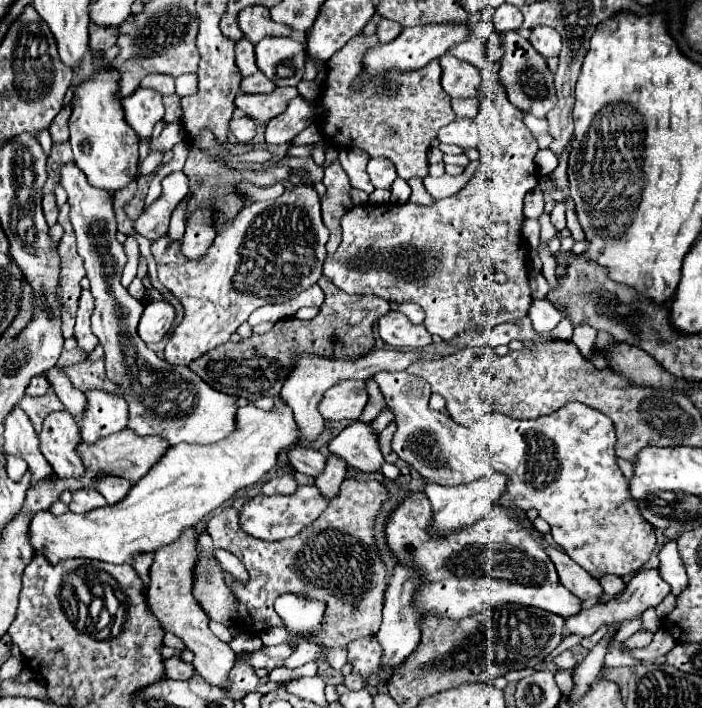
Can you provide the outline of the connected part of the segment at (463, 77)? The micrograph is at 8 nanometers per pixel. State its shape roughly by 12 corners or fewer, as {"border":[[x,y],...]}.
{"border":[[454,55],[440,59],[450,97],[476,97],[482,75]]}

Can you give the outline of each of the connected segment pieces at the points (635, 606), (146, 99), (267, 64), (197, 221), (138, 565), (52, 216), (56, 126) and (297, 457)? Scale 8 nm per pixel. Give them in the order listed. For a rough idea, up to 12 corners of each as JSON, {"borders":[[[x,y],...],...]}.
{"borders":[[[658,569],[636,573],[604,605],[566,619],[566,631],[592,635],[658,607],[670,587]],[[136,89],[122,101],[124,119],[148,141],[164,117],[162,95]],[[292,37],[256,43],[256,65],[276,87],[296,87],[306,63]],[[210,211],[188,217],[180,251],[186,259],[206,255],[216,227]],[[140,553],[132,563],[134,571],[138,573],[144,591],[148,589],[148,577],[152,555]],[[54,193],[42,197],[48,225],[54,225],[58,219],[58,207]],[[72,103],[56,115],[50,125],[52,141],[68,141],[68,117]],[[310,447],[288,453],[290,465],[310,477],[326,467],[326,457]]]}

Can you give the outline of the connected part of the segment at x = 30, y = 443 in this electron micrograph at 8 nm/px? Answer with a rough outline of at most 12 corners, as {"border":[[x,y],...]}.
{"border":[[16,405],[4,419],[4,449],[22,457],[32,483],[52,477],[30,417]]}

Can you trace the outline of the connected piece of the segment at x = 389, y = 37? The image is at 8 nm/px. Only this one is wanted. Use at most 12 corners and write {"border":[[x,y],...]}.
{"border":[[390,19],[378,25],[382,43],[394,41],[402,33],[402,25]]}

